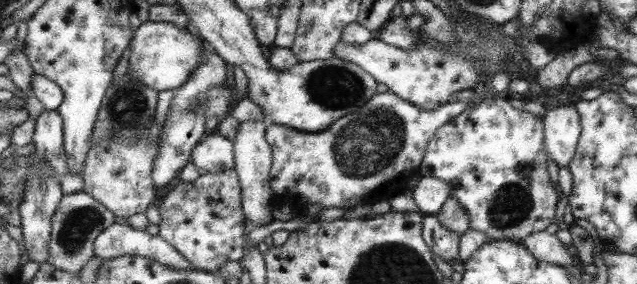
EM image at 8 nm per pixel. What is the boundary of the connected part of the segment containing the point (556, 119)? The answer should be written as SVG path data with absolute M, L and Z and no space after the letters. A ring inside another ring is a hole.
M571 104L551 108L545 112L543 120L549 160L555 162L557 168L565 168L575 154L581 131L577 111Z

